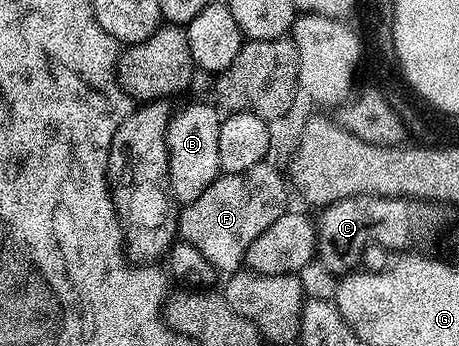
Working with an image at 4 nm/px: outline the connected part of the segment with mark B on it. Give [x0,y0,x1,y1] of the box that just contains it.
[167,104,221,206]

